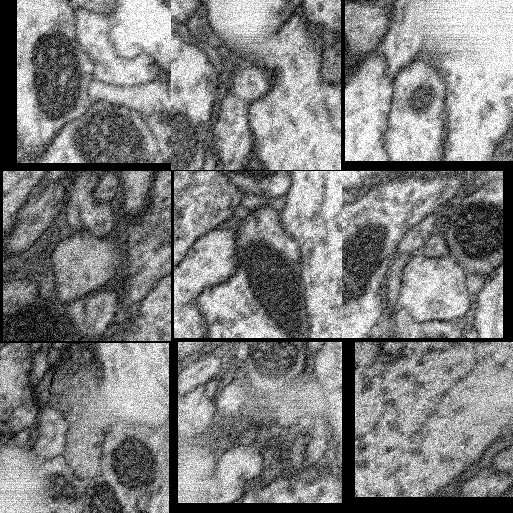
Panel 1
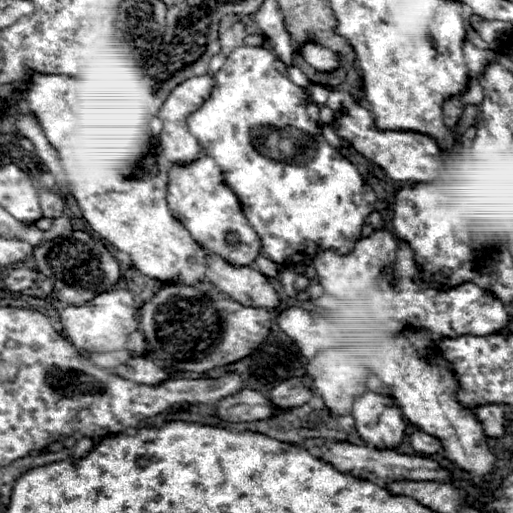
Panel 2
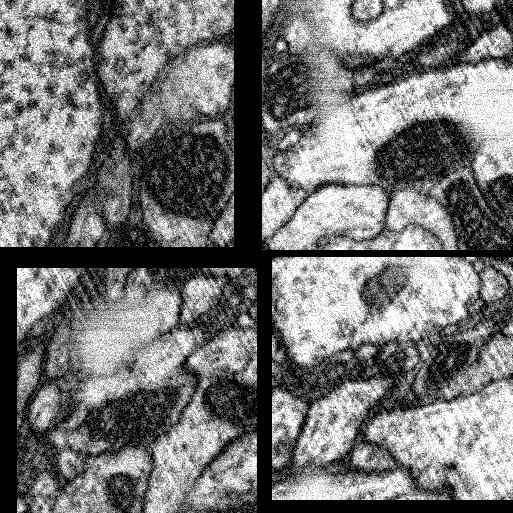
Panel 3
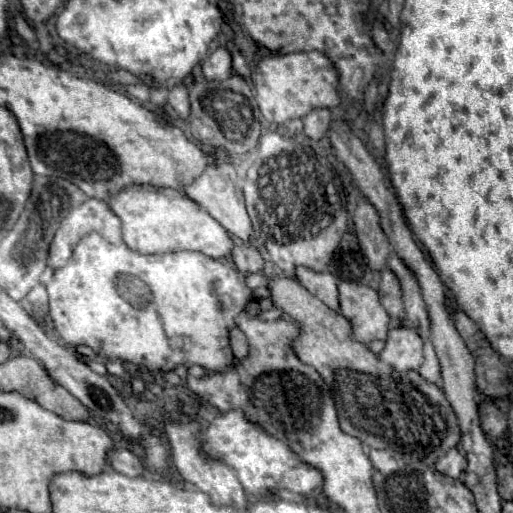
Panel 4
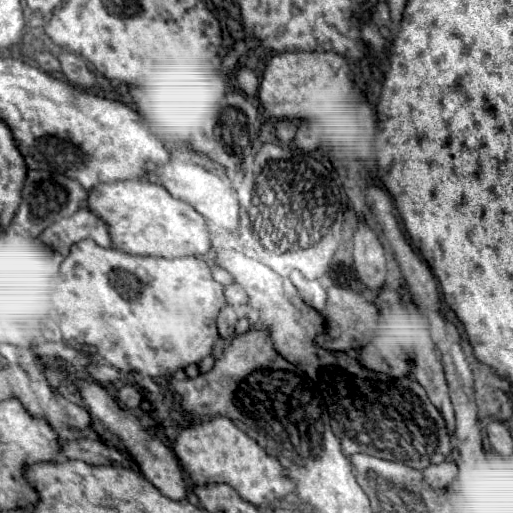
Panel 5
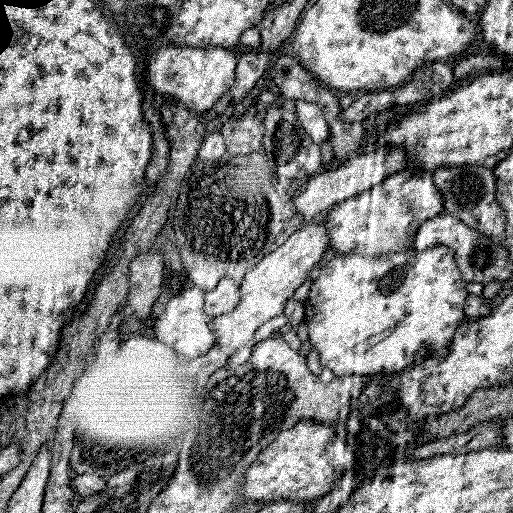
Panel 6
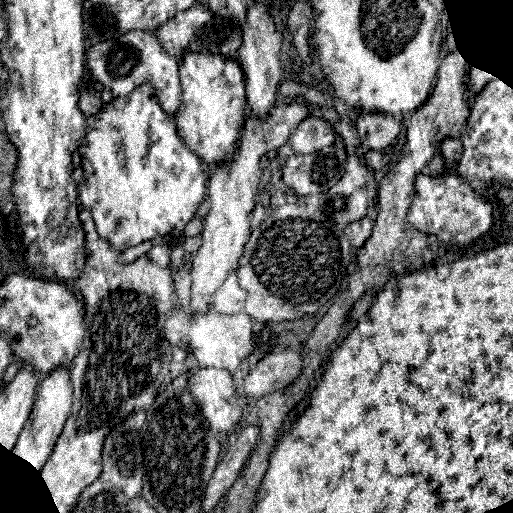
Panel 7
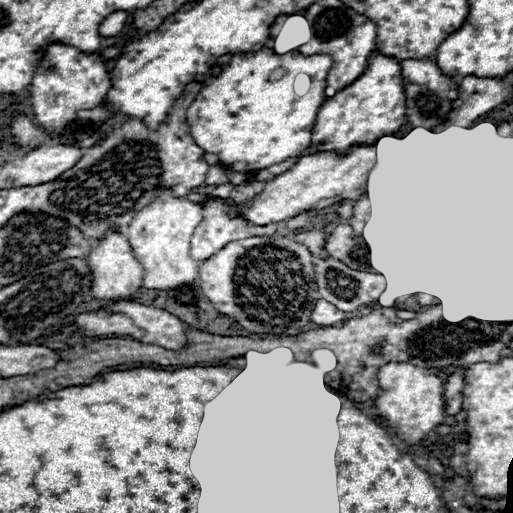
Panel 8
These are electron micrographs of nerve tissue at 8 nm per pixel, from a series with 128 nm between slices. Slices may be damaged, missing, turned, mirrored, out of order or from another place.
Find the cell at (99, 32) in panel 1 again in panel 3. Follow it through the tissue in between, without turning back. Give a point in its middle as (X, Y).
(405, 208)

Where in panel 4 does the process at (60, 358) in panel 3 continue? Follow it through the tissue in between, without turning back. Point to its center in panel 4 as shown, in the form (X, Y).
(494, 381)

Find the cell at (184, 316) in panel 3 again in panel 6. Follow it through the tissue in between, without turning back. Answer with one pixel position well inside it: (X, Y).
(223, 299)

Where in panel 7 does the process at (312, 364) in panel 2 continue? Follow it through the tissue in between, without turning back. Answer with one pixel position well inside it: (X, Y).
(224, 343)

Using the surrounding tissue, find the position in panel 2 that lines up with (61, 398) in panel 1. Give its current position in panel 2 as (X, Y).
(297, 56)

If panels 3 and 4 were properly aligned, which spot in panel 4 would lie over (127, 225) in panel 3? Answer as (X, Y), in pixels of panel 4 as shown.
(362, 235)

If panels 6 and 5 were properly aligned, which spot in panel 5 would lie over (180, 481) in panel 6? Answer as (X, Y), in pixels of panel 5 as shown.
(332, 481)

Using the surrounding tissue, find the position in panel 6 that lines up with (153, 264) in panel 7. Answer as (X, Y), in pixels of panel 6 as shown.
(306, 347)

